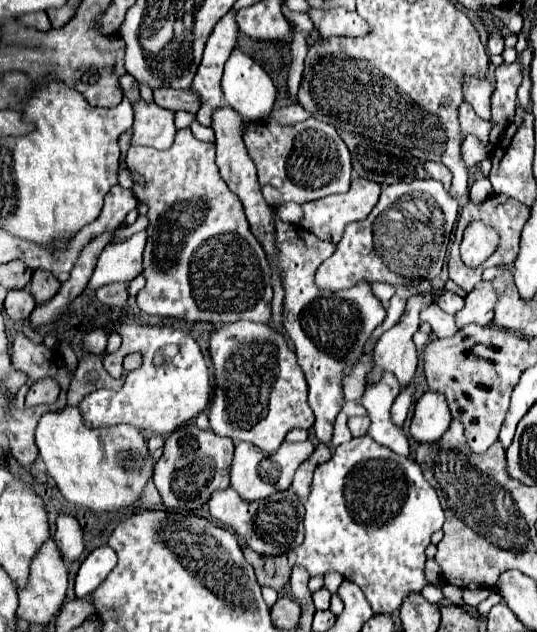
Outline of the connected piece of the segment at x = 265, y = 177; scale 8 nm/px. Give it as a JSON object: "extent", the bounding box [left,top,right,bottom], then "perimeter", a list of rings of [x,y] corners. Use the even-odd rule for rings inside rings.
{"extent":[245,118,351,208],"perimeter":[[[309,118],[297,124],[251,122],[245,126],[245,148],[257,166],[263,198],[269,206],[277,208],[283,202],[305,204],[331,194],[349,190],[351,182],[351,154],[345,142],[339,138],[335,126]]]}

